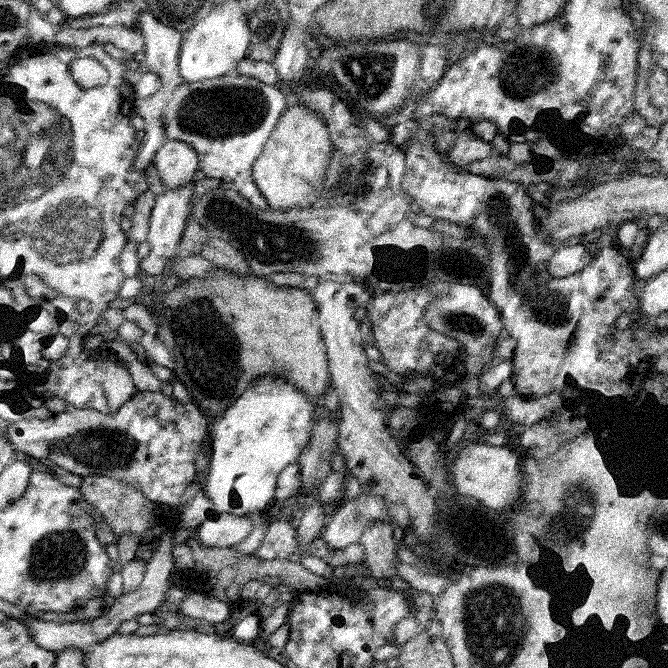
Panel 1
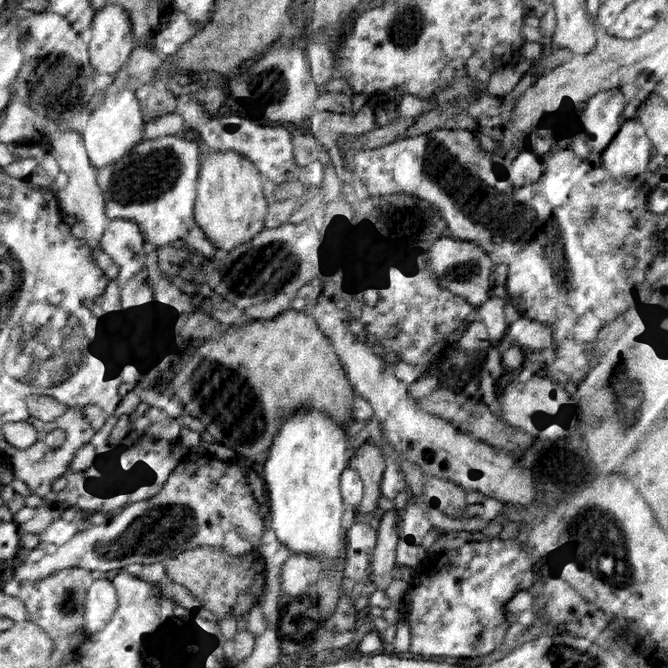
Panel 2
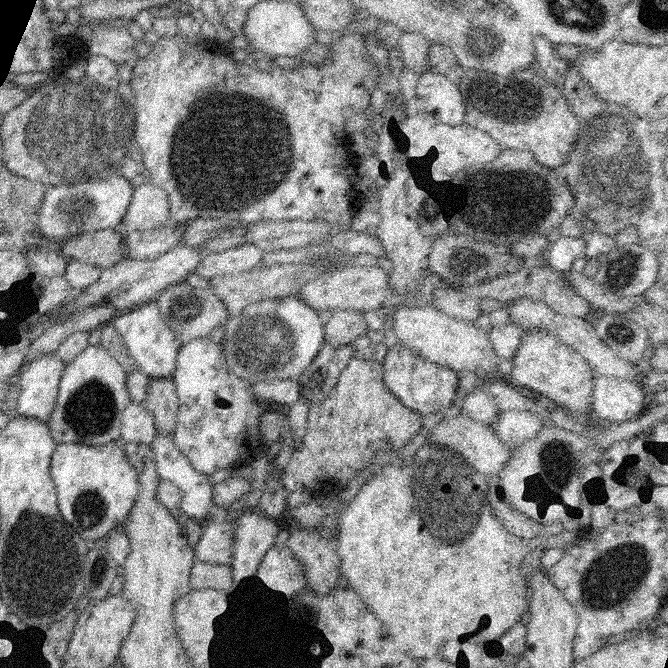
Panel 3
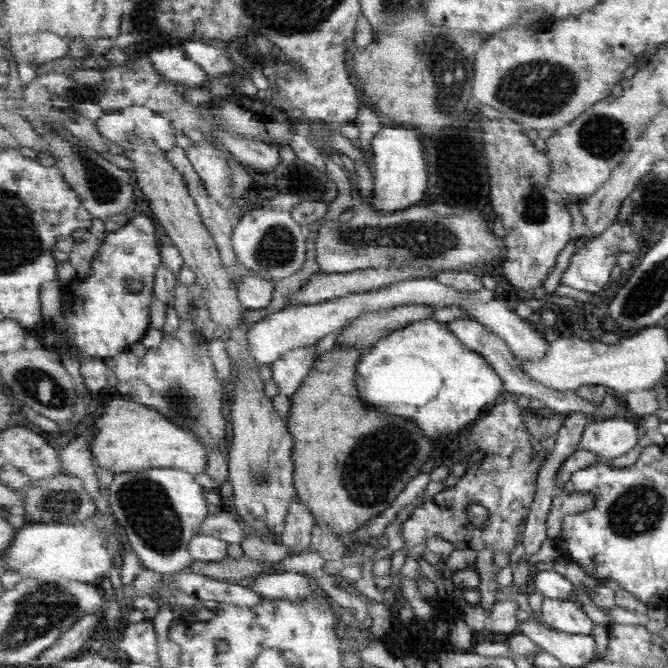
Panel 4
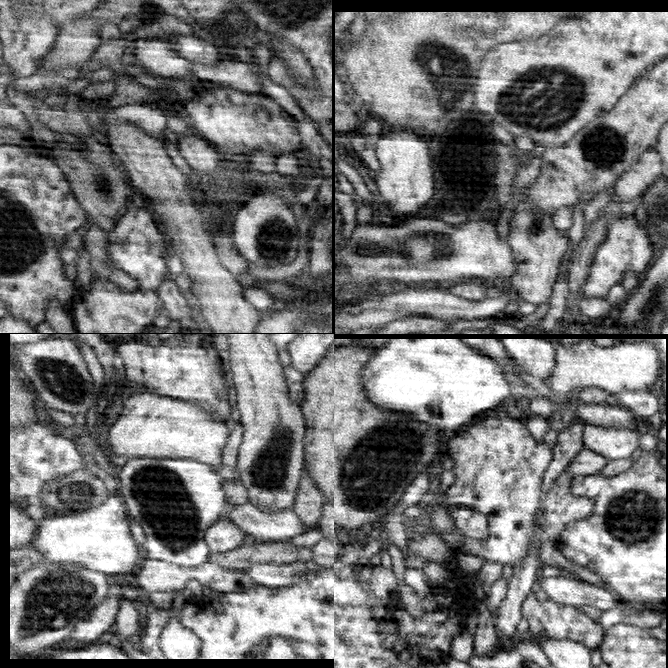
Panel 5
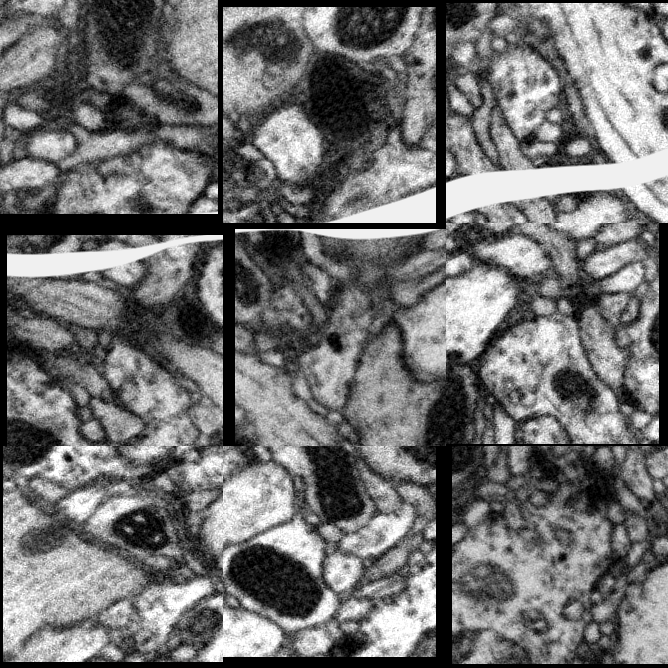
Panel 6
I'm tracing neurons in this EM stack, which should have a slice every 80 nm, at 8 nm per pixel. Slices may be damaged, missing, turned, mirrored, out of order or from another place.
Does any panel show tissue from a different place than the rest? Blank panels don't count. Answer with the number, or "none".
3

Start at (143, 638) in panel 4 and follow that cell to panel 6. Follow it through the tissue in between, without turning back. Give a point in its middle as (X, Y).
(486, 647)

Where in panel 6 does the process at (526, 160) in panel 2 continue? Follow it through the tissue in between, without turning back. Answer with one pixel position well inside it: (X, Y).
(129, 270)

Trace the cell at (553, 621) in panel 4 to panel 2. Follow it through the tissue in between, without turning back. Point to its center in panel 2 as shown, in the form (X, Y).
(55, 604)

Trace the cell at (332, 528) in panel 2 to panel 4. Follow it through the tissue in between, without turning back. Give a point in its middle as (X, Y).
(423, 374)

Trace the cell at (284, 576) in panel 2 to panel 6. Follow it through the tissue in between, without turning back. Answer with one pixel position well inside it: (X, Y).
(525, 257)

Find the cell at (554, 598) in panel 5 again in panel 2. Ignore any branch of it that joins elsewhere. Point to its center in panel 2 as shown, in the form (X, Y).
(100, 601)

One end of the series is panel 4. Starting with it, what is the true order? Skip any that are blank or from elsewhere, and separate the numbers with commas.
4, 5, 6, 1, 2

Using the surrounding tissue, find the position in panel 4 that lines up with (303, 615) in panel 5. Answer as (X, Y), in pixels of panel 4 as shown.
(294, 625)

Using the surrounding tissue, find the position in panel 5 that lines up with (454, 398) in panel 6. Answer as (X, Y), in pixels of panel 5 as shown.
(413, 447)

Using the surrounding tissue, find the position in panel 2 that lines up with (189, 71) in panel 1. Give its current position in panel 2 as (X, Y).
(97, 149)

